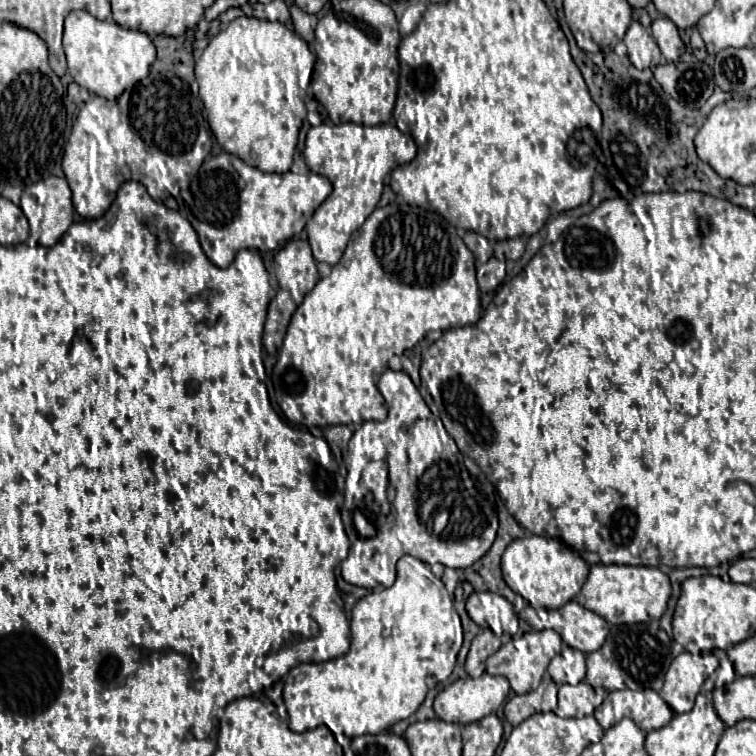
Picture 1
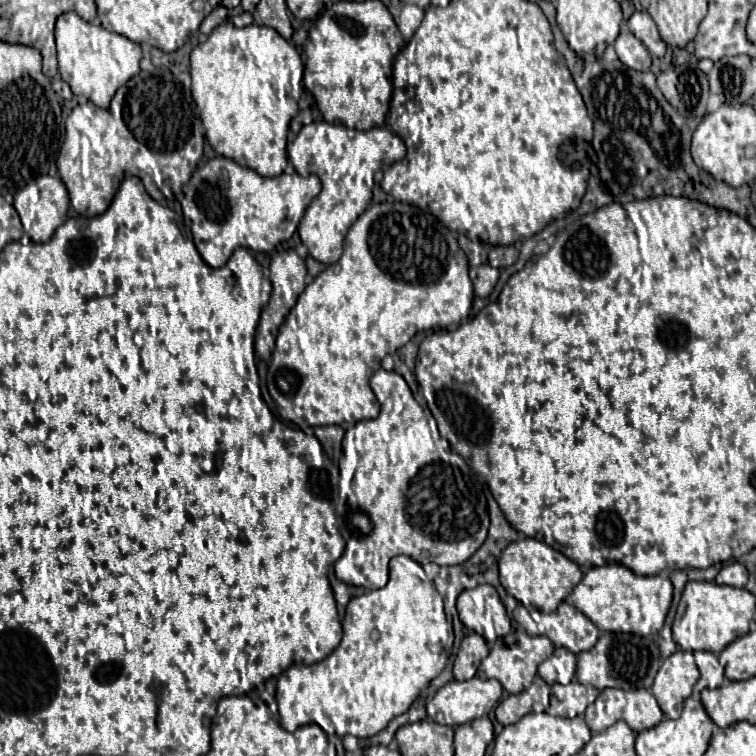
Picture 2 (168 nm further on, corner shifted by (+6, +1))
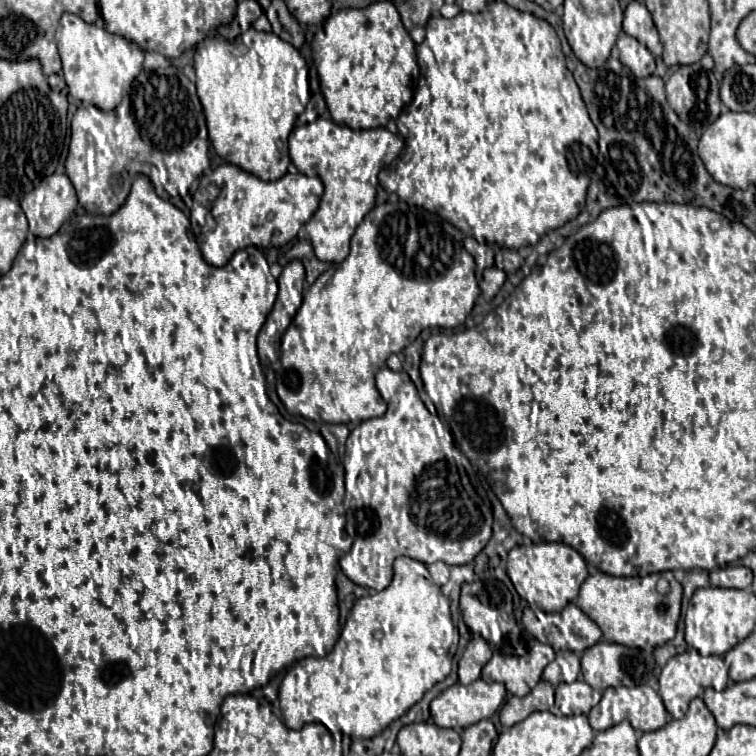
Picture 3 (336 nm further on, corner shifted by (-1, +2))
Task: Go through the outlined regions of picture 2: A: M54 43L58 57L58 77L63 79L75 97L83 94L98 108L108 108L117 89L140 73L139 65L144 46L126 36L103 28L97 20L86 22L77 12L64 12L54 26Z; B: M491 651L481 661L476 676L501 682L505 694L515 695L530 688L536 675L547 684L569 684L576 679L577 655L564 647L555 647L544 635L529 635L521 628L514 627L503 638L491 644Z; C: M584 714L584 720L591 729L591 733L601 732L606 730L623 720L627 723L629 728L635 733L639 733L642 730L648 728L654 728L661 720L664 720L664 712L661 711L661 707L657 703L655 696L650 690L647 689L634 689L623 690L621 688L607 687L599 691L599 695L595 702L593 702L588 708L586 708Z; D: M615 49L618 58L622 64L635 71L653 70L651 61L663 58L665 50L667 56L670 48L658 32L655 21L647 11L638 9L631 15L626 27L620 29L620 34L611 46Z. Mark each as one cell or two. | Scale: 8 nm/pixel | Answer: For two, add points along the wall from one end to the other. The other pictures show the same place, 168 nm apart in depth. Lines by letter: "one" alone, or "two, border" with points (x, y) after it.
A: one
B: two, border (556, 647), (537, 667), (538, 674)
C: one
D: two, border (625, 27), (643, 44), (653, 59)

